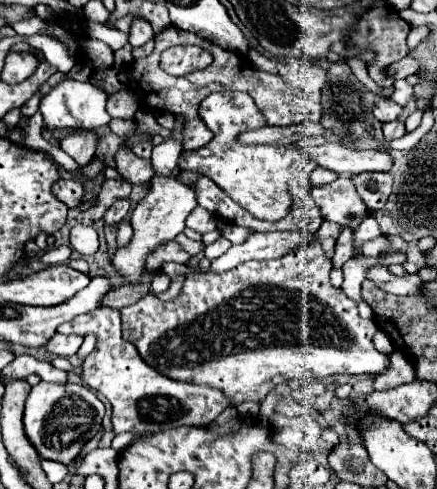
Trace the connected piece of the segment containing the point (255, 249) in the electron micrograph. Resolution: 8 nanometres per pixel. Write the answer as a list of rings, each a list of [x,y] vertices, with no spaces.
[[[269,231],[253,233],[247,241],[233,245],[227,253],[211,261],[211,273],[221,273],[233,269],[251,259],[279,259],[293,249],[301,247],[307,237],[299,231]]]

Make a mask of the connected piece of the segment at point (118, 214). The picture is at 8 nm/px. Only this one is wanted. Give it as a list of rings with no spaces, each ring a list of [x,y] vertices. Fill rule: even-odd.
[[[129,197],[117,199],[117,201],[109,207],[109,211],[107,211],[107,215],[105,215],[105,223],[107,223],[107,225],[119,223],[129,211],[131,211],[131,199],[129,199]]]

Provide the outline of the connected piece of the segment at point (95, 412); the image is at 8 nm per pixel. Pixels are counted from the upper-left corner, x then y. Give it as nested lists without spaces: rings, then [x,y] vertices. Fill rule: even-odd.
[[[45,383],[31,387],[31,393],[25,401],[25,417],[23,427],[29,443],[35,447],[41,459],[59,461],[63,465],[71,465],[83,445],[101,429],[101,421],[105,415],[105,405],[99,397],[75,383]]]

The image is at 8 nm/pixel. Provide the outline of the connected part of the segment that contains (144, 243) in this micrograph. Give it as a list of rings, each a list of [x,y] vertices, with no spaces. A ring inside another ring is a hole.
[[[153,177],[151,189],[147,197],[133,209],[131,215],[131,227],[133,227],[133,239],[125,249],[119,249],[113,257],[115,269],[119,269],[125,277],[129,277],[129,283],[137,283],[141,279],[141,273],[145,271],[145,257],[155,249],[157,245],[175,239],[185,229],[187,215],[197,207],[197,197],[193,183],[185,183],[179,177]]]

